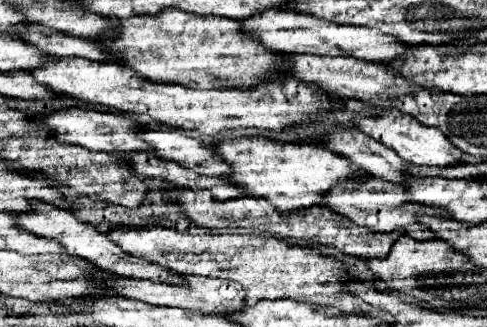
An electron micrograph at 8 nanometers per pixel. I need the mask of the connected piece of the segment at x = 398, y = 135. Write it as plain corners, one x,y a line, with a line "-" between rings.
385,110
385,114
379,116
379,118
359,118
357,126
367,136
371,136
375,140
381,140
383,144
387,144
389,148
399,152
399,156
403,156
403,160
407,160
411,164
441,166
441,168
455,166
455,164
467,164
467,156
459,148
455,148
451,144
451,140
447,140
447,136
439,128
429,128
429,126
415,124
415,120
411,120
411,116
403,116
401,112

